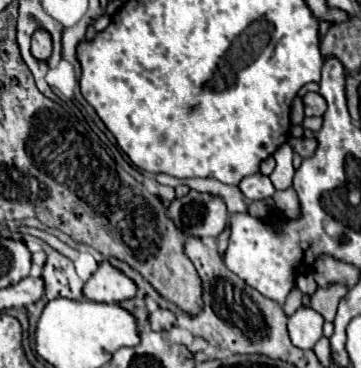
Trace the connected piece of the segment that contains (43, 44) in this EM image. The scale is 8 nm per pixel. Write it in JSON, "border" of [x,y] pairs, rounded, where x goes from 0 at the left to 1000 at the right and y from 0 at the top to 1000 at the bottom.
{"border":[[[105,76],[89,98],[89,147],[105,158],[105,163],[133,163],[139,147],[144,147],[144,103],[127,82]]]}

